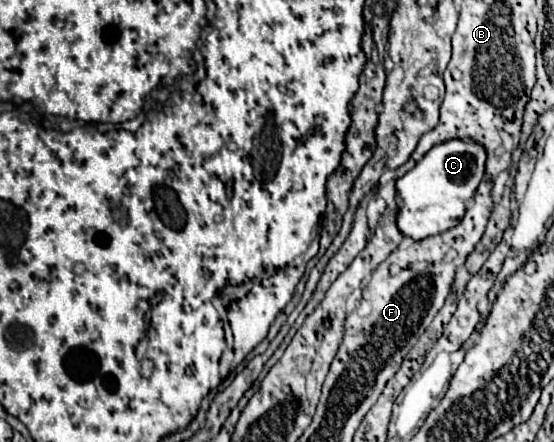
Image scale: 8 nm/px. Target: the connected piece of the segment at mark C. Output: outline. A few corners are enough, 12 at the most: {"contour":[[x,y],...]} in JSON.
{"contour":[[454,138],[396,180],[398,228],[424,240],[458,226],[486,148]]}

